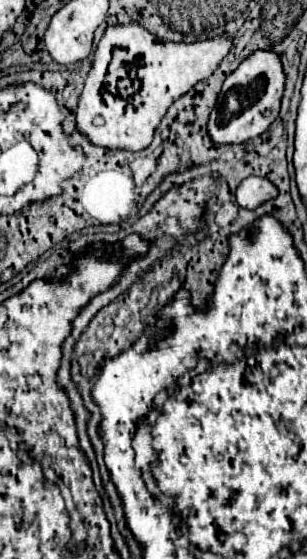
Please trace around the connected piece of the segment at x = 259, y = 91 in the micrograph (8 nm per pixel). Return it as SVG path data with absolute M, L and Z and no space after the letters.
M257 49L225 79L223 91L209 117L209 135L215 143L245 143L259 137L279 117L281 97L285 91L283 63L279 53Z

